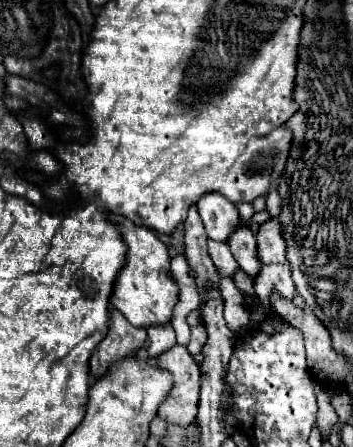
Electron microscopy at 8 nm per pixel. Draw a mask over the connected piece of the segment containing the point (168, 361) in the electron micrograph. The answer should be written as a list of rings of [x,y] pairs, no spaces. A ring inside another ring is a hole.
[[[175,345],[171,351],[159,355],[155,359],[155,365],[163,371],[171,371],[173,375],[173,389],[161,403],[157,417],[163,419],[165,423],[187,427],[195,419],[199,403],[201,373],[197,363],[189,355],[187,347]]]

